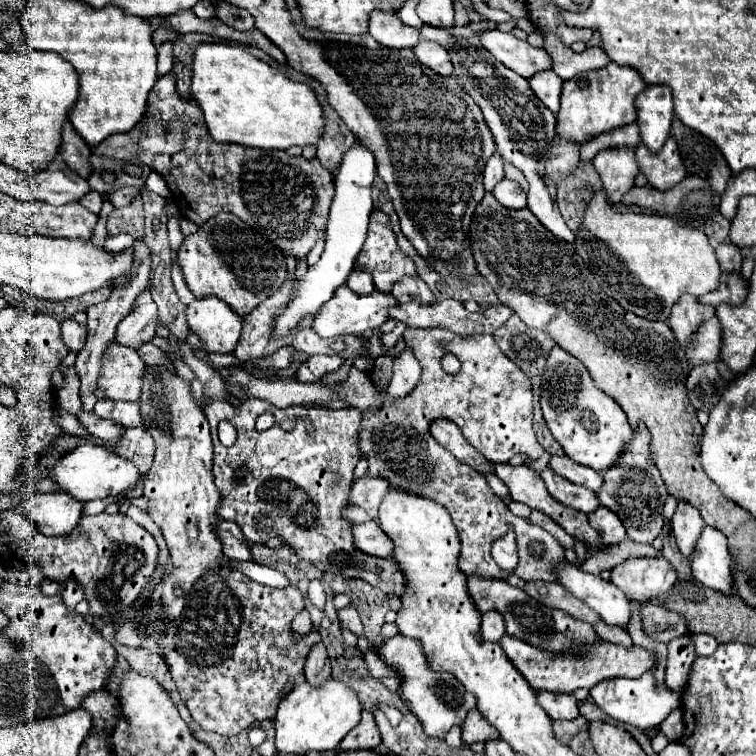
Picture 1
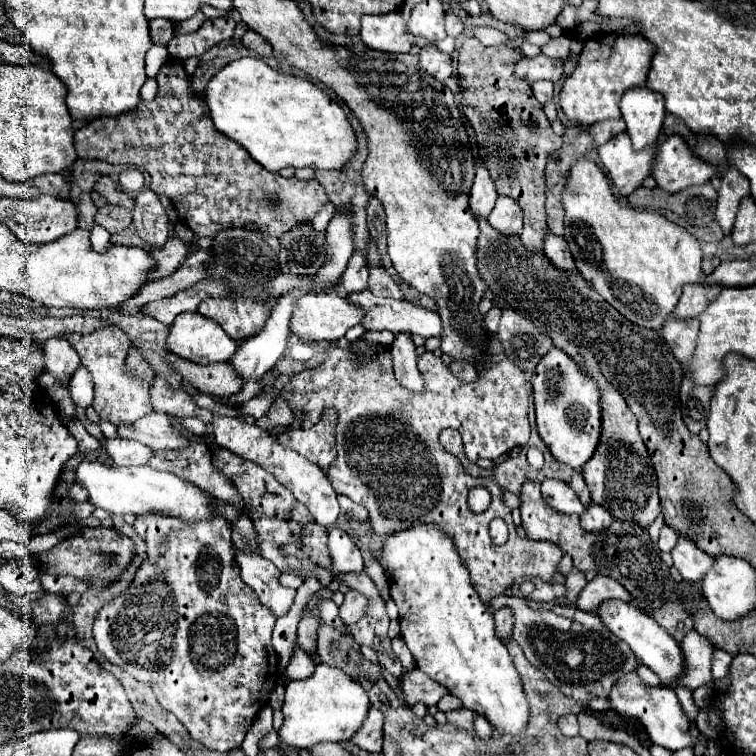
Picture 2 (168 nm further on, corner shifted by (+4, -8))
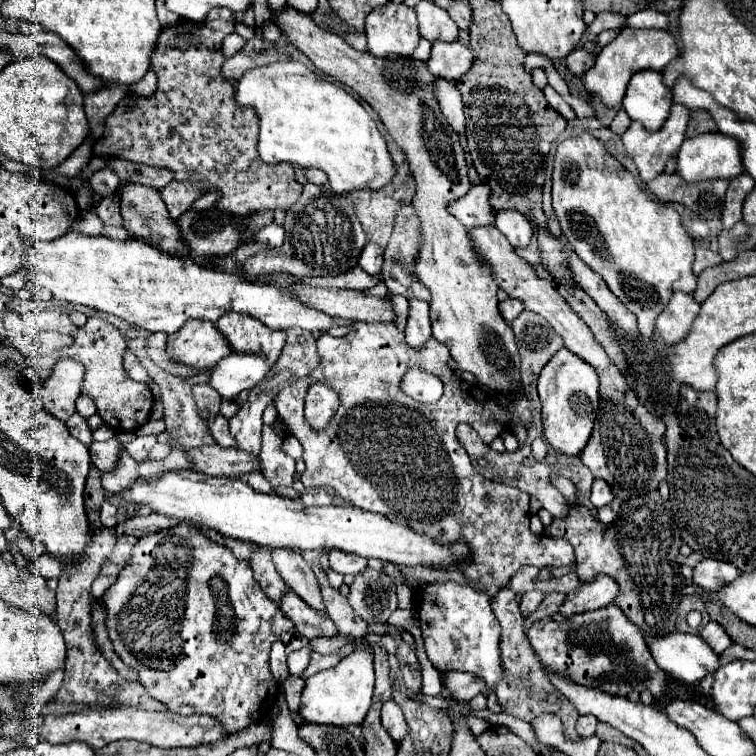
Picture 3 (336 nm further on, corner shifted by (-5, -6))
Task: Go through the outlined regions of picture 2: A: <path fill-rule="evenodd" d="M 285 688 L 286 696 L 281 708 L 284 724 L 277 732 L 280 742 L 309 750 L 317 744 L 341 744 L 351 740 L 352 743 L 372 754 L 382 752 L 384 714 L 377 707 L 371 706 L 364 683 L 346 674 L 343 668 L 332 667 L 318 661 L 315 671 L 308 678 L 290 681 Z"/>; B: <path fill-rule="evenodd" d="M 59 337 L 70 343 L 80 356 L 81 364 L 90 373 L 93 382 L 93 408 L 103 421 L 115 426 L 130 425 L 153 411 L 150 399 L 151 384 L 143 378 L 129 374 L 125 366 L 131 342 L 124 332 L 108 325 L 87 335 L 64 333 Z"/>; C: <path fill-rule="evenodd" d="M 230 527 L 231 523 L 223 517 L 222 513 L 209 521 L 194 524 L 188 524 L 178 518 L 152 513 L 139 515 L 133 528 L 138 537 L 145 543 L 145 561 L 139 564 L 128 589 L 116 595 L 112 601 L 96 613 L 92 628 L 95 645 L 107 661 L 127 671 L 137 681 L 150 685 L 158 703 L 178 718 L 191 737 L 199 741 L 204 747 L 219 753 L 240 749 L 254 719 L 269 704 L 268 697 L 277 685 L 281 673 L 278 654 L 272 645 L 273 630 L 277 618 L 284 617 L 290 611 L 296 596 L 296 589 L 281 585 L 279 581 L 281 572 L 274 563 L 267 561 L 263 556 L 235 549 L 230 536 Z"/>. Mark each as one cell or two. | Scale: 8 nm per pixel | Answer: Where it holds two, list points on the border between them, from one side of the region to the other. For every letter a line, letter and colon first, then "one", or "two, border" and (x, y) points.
A: two, border (371, 706), (361, 723), (351, 739)
B: one
C: two, border (237, 550), (234, 557), (240, 577), (255, 592), (257, 598), (277, 617)

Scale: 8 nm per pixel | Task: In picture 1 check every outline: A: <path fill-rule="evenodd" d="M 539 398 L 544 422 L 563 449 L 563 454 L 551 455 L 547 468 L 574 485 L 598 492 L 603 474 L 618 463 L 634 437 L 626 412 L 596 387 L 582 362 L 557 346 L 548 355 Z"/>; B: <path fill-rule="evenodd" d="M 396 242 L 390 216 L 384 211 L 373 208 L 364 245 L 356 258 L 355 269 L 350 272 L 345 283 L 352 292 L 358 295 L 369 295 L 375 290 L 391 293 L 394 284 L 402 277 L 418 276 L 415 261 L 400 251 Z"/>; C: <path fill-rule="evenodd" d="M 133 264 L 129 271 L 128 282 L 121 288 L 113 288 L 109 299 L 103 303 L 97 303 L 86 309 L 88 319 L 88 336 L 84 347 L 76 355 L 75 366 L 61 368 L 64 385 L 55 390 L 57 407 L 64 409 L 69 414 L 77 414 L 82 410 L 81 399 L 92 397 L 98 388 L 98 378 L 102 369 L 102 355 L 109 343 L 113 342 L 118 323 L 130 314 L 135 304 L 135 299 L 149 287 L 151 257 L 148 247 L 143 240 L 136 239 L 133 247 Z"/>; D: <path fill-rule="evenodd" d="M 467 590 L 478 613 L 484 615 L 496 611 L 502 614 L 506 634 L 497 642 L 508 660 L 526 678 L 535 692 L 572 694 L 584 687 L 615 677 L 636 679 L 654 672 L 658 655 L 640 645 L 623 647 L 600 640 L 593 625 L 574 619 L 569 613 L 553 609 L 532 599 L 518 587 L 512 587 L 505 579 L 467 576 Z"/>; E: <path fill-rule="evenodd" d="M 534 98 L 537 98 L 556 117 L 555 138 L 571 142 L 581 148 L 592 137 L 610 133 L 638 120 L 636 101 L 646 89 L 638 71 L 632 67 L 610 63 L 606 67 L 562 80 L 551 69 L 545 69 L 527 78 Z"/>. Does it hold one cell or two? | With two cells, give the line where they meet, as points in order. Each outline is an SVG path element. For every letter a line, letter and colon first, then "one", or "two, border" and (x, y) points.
A: two, border (563, 454), (578, 463), (598, 470), (602, 474)
B: two, border (355, 268), (359, 268), (370, 275), (375, 289)
C: two, border (75, 366), (80, 383), (78, 395), (81, 398)
D: two, border (506, 634), (521, 638), (535, 646), (553, 652), (560, 652), (583, 642), (599, 640)
E: two, border (564, 80), (561, 85), (557, 114)

